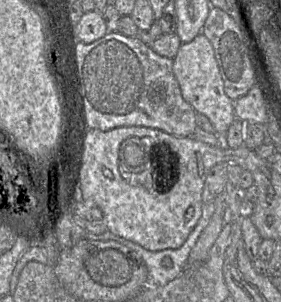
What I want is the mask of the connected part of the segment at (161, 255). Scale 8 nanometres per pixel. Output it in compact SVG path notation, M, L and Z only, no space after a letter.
M214 202L203 203L202 214L201 214L200 219L198 220L197 224L192 229L192 231L190 232L189 236L187 237L183 245L177 249L150 251L150 250L143 248L137 243L134 243L123 237L120 237L118 235L111 233L109 230L101 234L93 234L93 233L87 232L86 238L83 238L83 239L100 240L100 241L113 240L128 247L129 249L133 250L140 256L140 258L143 260L144 264L147 267L147 271L148 271L147 286L164 286L168 282L178 277L182 273L182 271L187 267L189 253L194 247L194 245L196 244L204 228L208 225L213 213L214 213Z

